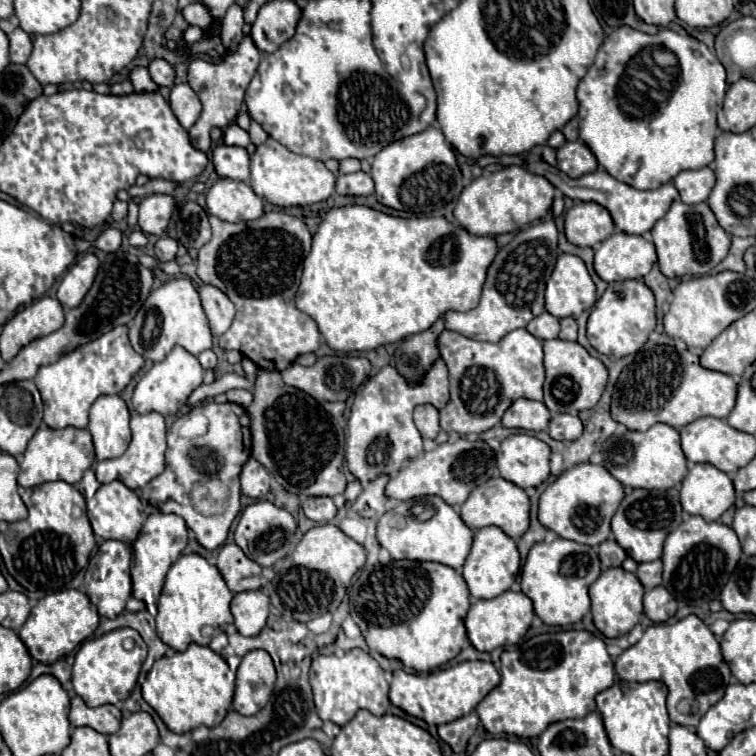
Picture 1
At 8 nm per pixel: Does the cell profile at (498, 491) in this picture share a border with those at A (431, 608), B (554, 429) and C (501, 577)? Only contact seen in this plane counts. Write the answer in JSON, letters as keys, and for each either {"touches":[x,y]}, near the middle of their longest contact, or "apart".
{"A":"apart","B":"apart","C":{"touches":[500,529]}}

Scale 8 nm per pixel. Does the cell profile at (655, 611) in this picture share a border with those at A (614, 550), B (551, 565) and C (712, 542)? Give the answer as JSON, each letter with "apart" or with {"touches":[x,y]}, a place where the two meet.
{"A":"apart","B":"apart","C":{"touches":[669,593]}}

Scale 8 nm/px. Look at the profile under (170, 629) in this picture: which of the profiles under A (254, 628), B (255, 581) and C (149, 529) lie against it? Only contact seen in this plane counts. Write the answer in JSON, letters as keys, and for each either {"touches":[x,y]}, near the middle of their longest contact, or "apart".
{"A":{"touches":[230,610]},"B":{"touches":[223,579]},"C":{"touches":[163,583]}}

